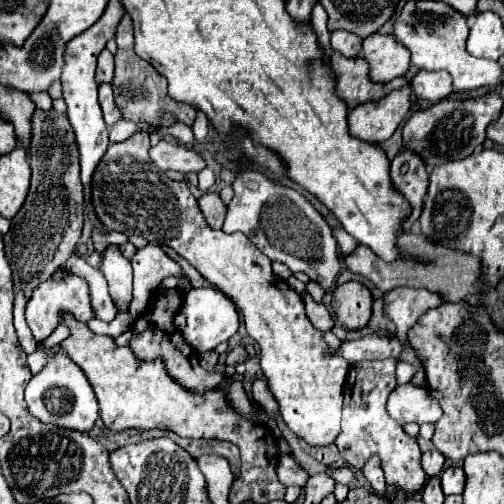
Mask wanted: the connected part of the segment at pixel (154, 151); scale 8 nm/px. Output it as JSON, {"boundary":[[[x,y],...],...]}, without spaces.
{"boundary":[[[160,140],[156,146],[150,148],[150,156],[152,160],[158,164],[160,170],[178,170],[184,174],[190,172],[200,172],[206,168],[206,162],[202,158],[202,154],[198,154],[192,148],[186,148],[184,144],[170,144]]]}

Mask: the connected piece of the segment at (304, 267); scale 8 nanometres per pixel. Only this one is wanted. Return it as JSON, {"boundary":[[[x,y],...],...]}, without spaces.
{"boundary":[[[240,172],[232,186],[234,186],[234,198],[228,204],[228,214],[226,214],[226,222],[224,222],[222,230],[228,234],[232,234],[232,232],[246,234],[248,240],[252,240],[252,244],[258,250],[262,250],[262,254],[266,254],[270,260],[284,262],[292,272],[302,270],[304,274],[308,274],[310,280],[314,280],[316,284],[320,284],[326,290],[326,284],[332,284],[340,272],[340,252],[338,252],[336,238],[332,236],[330,226],[316,212],[316,208],[300,192],[296,192],[288,186],[274,184],[260,172]]]}

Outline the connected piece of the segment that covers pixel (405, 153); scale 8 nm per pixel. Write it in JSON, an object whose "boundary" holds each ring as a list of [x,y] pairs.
{"boundary":[[[408,148],[400,150],[392,160],[392,182],[396,184],[396,190],[412,204],[412,216],[404,222],[404,232],[410,232],[412,222],[420,216],[422,198],[428,188],[428,174],[422,158]]]}

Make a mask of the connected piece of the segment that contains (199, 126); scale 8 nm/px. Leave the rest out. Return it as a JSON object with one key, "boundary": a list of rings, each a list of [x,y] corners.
{"boundary":[[[197,110],[196,120],[191,127],[195,140],[203,141],[206,138],[209,131],[209,125],[210,122],[208,122],[206,115],[202,111]]]}

